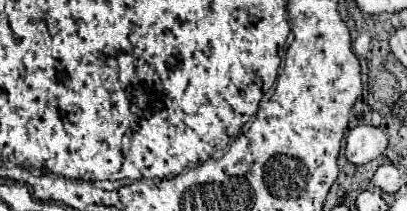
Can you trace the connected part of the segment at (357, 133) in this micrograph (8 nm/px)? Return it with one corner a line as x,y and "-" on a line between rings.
356,126
346,138
346,158
352,164
368,164
378,158
388,146
386,134
376,126

